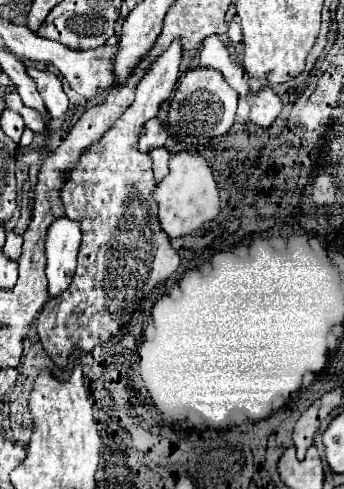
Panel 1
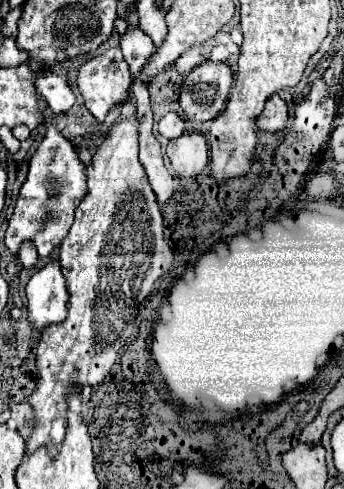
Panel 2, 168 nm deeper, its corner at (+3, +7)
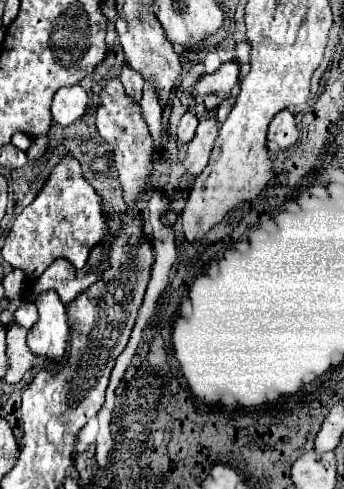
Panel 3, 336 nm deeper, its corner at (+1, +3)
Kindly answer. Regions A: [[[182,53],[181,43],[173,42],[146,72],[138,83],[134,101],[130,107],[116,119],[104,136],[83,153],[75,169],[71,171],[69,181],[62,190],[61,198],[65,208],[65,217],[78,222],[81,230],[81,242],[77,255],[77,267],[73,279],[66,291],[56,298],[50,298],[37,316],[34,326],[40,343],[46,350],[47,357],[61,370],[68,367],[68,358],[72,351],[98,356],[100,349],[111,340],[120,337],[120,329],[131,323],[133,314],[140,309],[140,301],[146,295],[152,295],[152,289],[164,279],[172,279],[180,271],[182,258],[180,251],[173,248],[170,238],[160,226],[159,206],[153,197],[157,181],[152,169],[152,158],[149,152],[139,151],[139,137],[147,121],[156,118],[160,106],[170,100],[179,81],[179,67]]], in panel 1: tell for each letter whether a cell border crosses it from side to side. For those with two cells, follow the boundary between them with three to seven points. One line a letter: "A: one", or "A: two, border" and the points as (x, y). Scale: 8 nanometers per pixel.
A: one

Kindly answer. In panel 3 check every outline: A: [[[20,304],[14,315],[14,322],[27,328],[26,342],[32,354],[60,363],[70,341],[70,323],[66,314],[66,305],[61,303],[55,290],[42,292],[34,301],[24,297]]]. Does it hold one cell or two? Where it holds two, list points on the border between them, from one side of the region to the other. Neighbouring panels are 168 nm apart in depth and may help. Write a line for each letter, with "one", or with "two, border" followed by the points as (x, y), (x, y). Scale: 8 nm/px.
A: two, border (34, 301), (38, 319), (29, 330)

